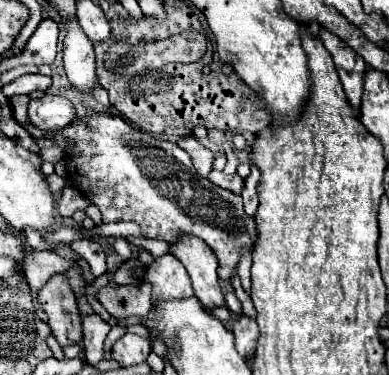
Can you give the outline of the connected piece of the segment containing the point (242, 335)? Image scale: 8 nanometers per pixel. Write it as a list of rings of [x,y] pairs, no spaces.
[[[241,314],[241,316],[233,322],[231,332],[233,332],[233,336],[235,336],[237,352],[243,354],[245,358],[253,356],[253,354],[255,354],[255,344],[257,344],[257,338],[259,338],[257,322],[255,322],[253,318]]]

